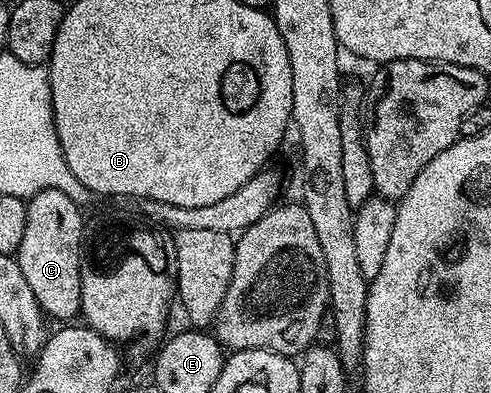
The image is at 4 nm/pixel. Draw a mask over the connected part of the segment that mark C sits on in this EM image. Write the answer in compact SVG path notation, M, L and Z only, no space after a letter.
M42 190L31 198L26 199L27 215L25 216L25 233L21 235L21 244L17 251L17 261L21 272L25 275L25 281L33 291L40 311L51 318L63 318L59 320L75 320L80 317L81 311L81 276L79 265L83 255L83 232L85 218L80 203L74 202L65 192L60 190Z

